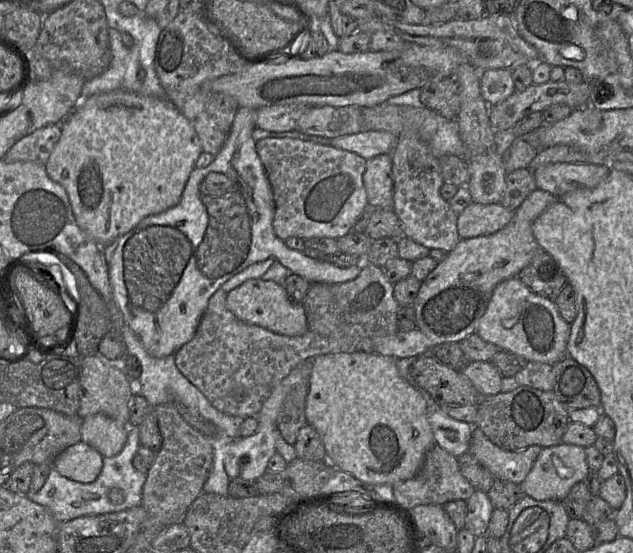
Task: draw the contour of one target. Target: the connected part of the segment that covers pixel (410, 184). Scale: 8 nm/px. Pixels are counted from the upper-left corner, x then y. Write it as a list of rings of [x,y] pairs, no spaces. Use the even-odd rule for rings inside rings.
[[[404,128],[397,136],[391,153],[393,176],[393,208],[402,224],[403,236],[429,248],[446,253],[460,241],[457,230],[459,214],[442,198],[440,189],[444,184],[439,163],[411,128]]]

